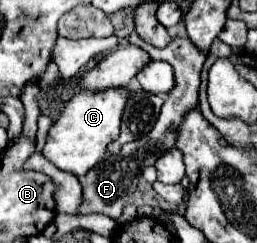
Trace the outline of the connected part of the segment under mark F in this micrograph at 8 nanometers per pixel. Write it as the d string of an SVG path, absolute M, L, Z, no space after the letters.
M134 31L127 37L127 40L138 44L140 48L146 48L146 52L154 58L154 60L164 60L174 68L174 76L176 76L176 86L174 90L168 94L168 99L164 101L158 122L156 126L150 130L150 134L146 134L146 138L138 138L134 142L128 142L122 146L122 150L116 156L106 156L102 162L98 162L92 170L88 170L88 174L84 174L80 180L82 188L84 188L84 202L80 206L80 214L90 214L90 212L100 212L106 214L114 220L118 220L124 212L124 206L130 198L130 194L136 190L138 180L136 176L142 174L142 170L146 166L152 166L156 162L156 158L160 158L166 150L172 150L176 146L176 138L178 138L178 128L184 119L184 115L192 108L198 106L198 88L200 88L200 72L206 60L206 54L200 52L188 38L178 38L174 36L174 40L166 46L166 48L154 48L150 44L146 44L144 40L138 38Z

